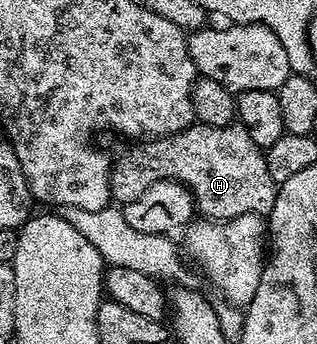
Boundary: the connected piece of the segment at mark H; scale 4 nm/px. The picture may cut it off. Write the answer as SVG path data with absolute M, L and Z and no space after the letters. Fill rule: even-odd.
M236 121L226 127L194 122L192 127L174 135L164 135L162 139L137 141L129 146L133 147L127 148L118 159L115 159L109 172L109 193L118 204L124 205L135 201L135 197L139 197L146 189L151 189L155 181L173 179L176 183L189 188L196 210L207 219L220 221L234 219L240 215L265 217L275 205L279 184L273 180L271 173L267 173L265 151L259 145L255 145L255 141L251 141L247 129L243 129Z

